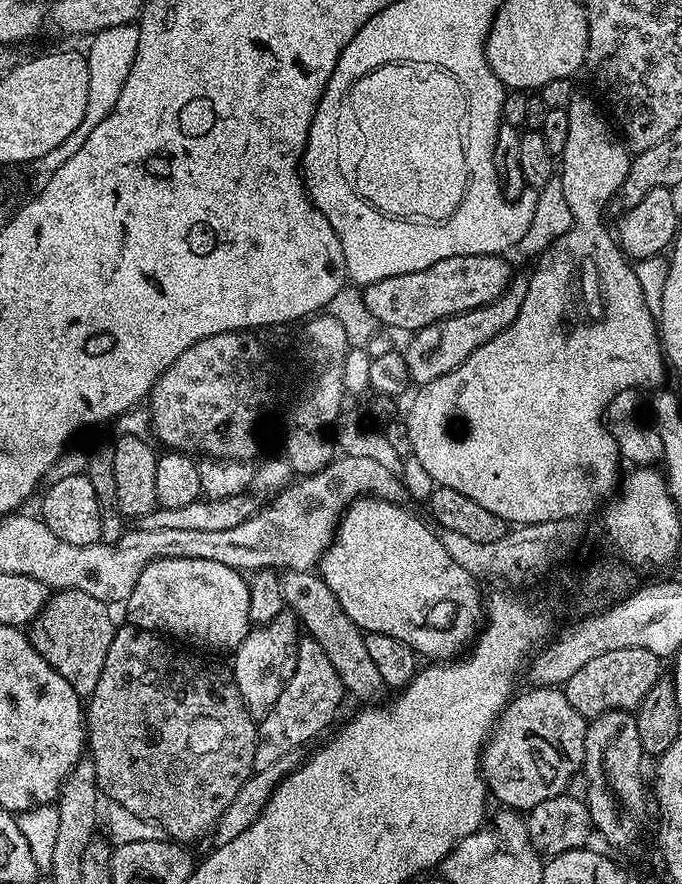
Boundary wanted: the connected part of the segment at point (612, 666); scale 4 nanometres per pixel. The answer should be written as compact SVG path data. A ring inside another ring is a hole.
M609 650L598 658L590 658L590 662L563 685L562 691L570 706L586 718L607 712L632 712L640 707L642 698L650 694L650 686L661 679L660 664L661 657L650 654L650 650Z

